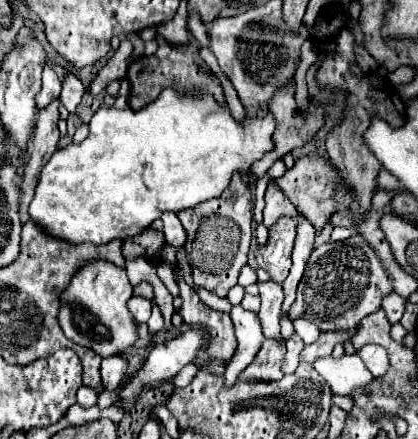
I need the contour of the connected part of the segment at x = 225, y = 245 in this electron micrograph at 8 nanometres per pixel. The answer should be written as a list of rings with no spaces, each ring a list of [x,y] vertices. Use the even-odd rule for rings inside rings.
[[[235,174],[231,184],[227,186],[227,190],[221,194],[221,198],[203,202],[195,208],[181,210],[177,214],[177,218],[181,220],[181,224],[187,232],[183,250],[189,258],[195,286],[205,288],[205,290],[217,294],[219,298],[225,298],[227,292],[237,284],[239,270],[247,264],[247,252],[249,252],[249,244],[251,244],[251,236],[253,236],[251,208],[253,208],[253,200],[251,200],[249,186],[243,184],[241,176]],[[203,220],[215,220],[215,222],[219,220],[221,228],[201,228]],[[223,226],[229,226],[229,228],[223,228]]]

